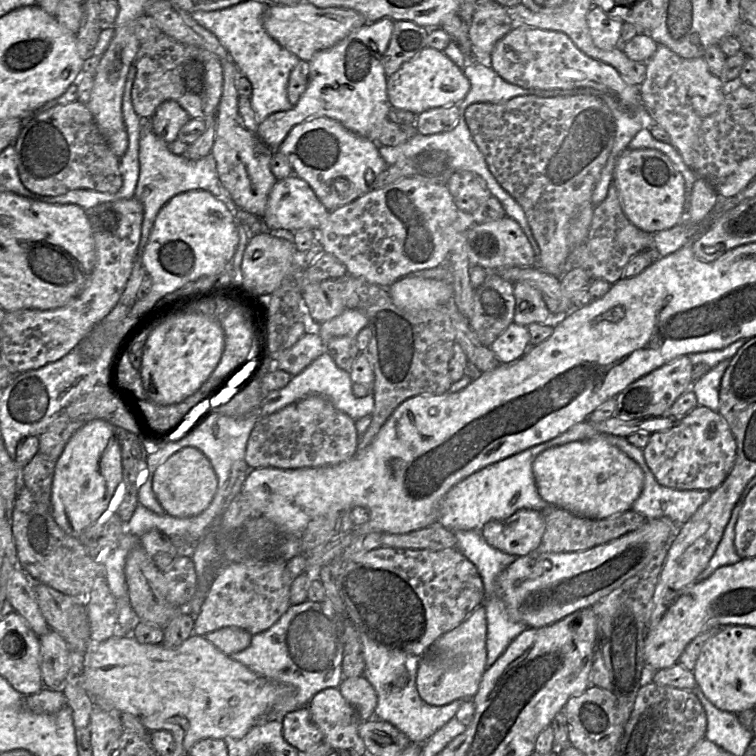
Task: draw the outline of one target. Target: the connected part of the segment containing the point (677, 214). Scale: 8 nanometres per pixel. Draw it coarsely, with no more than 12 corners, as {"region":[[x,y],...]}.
{"region":[[626,149],[613,183],[654,234],[684,220],[685,180],[662,152]]}

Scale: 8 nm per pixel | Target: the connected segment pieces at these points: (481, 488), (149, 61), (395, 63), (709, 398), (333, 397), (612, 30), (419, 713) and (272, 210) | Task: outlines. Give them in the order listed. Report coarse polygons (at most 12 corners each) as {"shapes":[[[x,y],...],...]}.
{"shapes":[[[589,422],[471,474],[444,496],[436,524],[481,531],[544,510],[532,470],[548,448],[601,434]],[[162,32],[140,45],[132,104],[150,119],[166,100],[215,116],[223,65]],[[394,22],[382,59],[387,77],[428,47],[429,30]],[[730,359],[693,383],[698,405],[719,410],[720,383]],[[323,353],[281,389],[260,418],[319,395],[354,421],[372,414],[373,394],[356,397],[349,372]],[[593,5],[587,24],[594,45],[611,50],[620,43],[624,22]],[[359,632],[374,718],[423,744],[455,717],[458,699],[421,699],[420,657]],[[295,174],[277,181],[262,220],[270,231],[318,231],[330,211]]]}

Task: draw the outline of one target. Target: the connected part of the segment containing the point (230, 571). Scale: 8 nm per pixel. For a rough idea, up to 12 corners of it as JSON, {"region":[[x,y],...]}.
{"region":[[285,561],[228,563],[194,619],[194,634],[251,635],[290,607]]}

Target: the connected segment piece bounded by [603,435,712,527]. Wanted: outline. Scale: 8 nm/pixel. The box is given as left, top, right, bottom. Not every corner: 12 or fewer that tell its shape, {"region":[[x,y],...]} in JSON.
{"region":[[603,435],[635,461],[644,474],[631,510],[647,519],[687,522],[712,490],[660,485],[643,450],[625,437]]}

